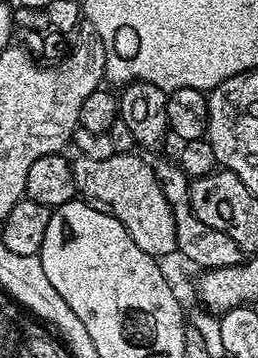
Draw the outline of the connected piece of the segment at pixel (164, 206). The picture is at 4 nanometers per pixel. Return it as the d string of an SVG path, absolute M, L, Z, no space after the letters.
M113 154L108 156L108 160L75 157L76 160L73 159L72 162L74 188L81 201L120 220L128 236L136 240L143 252L162 260L165 259L165 254L173 255L177 251L176 220L172 216L168 200L164 200L164 192L154 174L154 166L146 163L139 154Z

